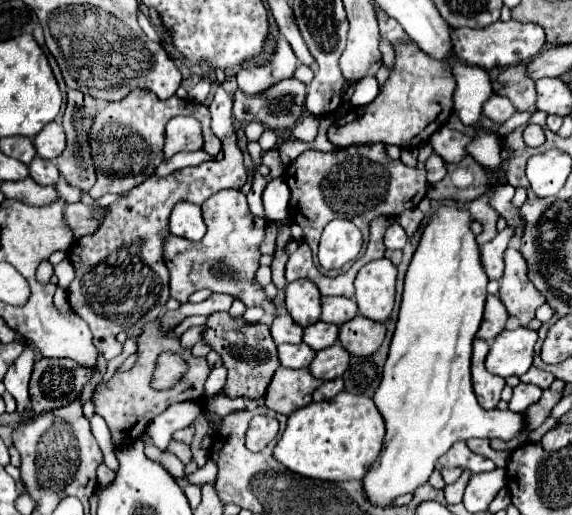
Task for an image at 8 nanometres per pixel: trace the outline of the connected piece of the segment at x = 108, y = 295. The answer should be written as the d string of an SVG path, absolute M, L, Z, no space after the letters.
M220 85L208 108L211 129L222 143L222 160L208 160L198 166L182 168L164 178L150 176L120 200L110 204L102 220L104 224L94 234L80 238L70 250L76 278L68 288L68 302L72 310L90 326L94 334L94 346L100 350L100 354L104 354L106 360L122 354L122 344L116 342L118 332L138 332L144 324L156 320L168 302L170 274L162 254L166 236L170 236L168 218L172 208L178 202L202 204L214 192L224 188L238 190L246 182L232 107L233 98Z

